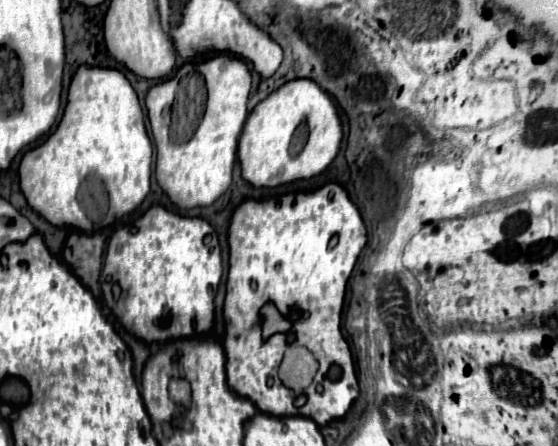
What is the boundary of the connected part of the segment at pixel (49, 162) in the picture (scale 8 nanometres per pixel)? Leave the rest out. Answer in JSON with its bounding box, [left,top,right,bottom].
[20,66,152,232]

